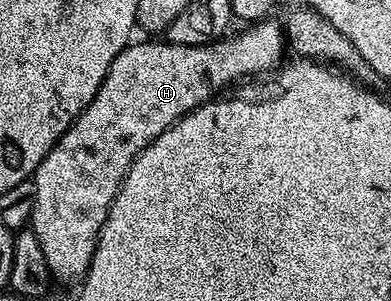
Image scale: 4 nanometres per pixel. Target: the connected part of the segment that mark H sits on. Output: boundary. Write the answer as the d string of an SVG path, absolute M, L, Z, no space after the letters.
M267 18L259 20L257 23L251 23L249 26L243 27L243 32L239 36L235 34L227 35L225 38L212 44L198 44L196 46L180 46L169 42L161 42L162 44L137 44L131 42L127 44L124 50L120 50L120 54L116 54L116 62L112 62L112 66L108 66L108 74L104 78L104 82L100 86L100 90L96 90L96 94L92 98L89 106L79 114L74 120L74 125L56 142L56 146L47 154L40 162L40 166L33 174L34 185L36 186L36 202L34 209L30 215L29 227L36 234L40 246L44 249L44 258L48 262L48 270L51 277L55 281L58 280L62 284L81 285L86 279L86 271L90 268L90 259L94 257L94 251L98 245L98 231L104 226L108 210L112 206L112 202L116 198L116 194L120 190L120 186L124 182L124 178L128 174L128 170L132 166L134 159L138 157L143 150L149 146L156 138L160 138L160 134L164 134L164 130L168 130L186 113L199 108L201 104L208 103L209 100L215 99L229 84L237 85L239 82L245 81L247 78L254 78L257 72L269 73L271 70L277 69L283 63L282 44L284 48L284 29L277 19Z

